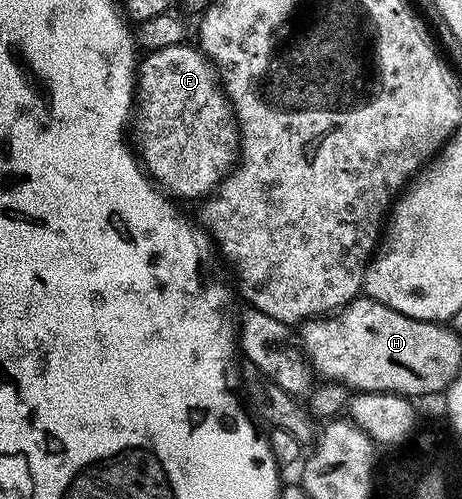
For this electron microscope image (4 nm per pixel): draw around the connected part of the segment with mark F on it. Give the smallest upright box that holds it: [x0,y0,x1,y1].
[132,42,240,201]

